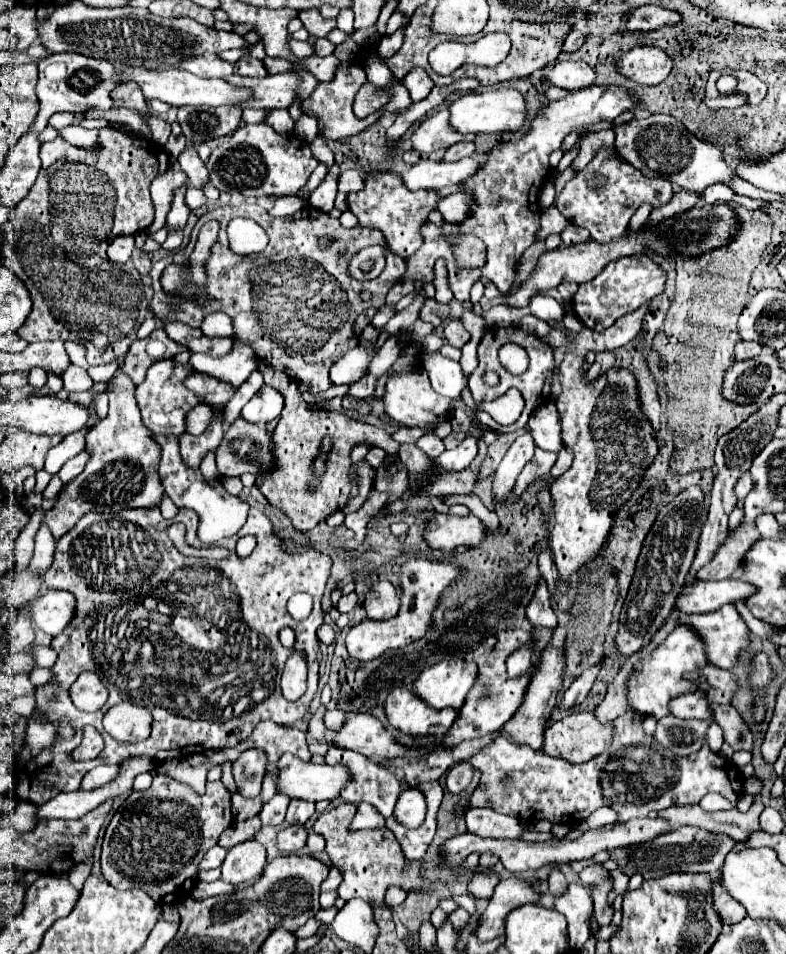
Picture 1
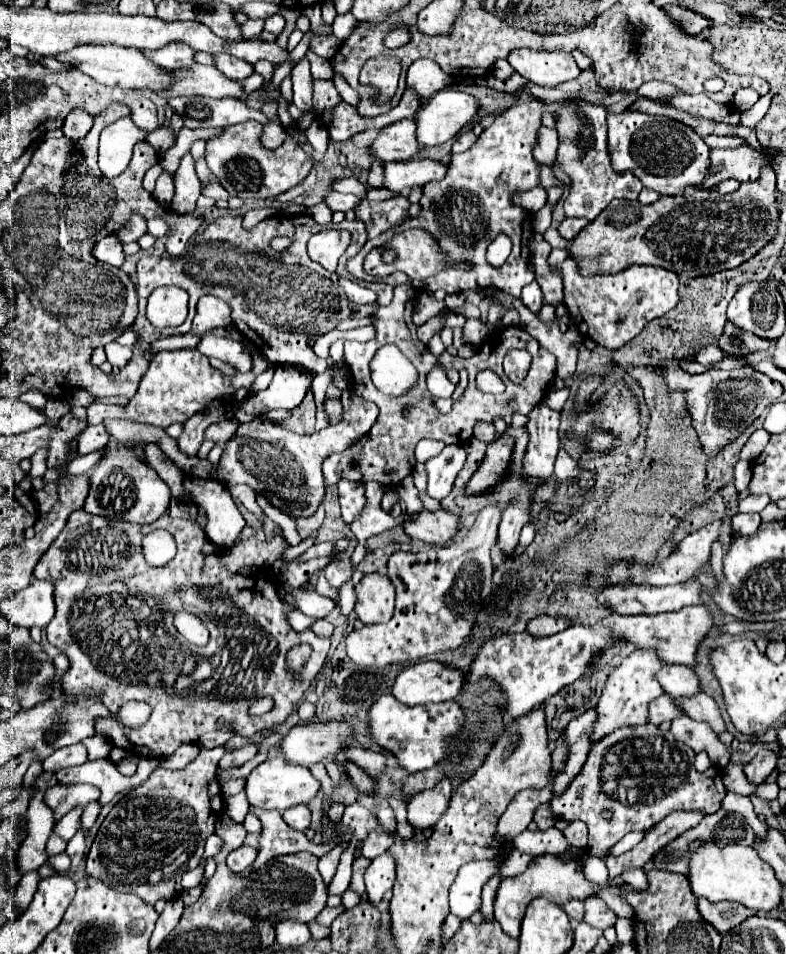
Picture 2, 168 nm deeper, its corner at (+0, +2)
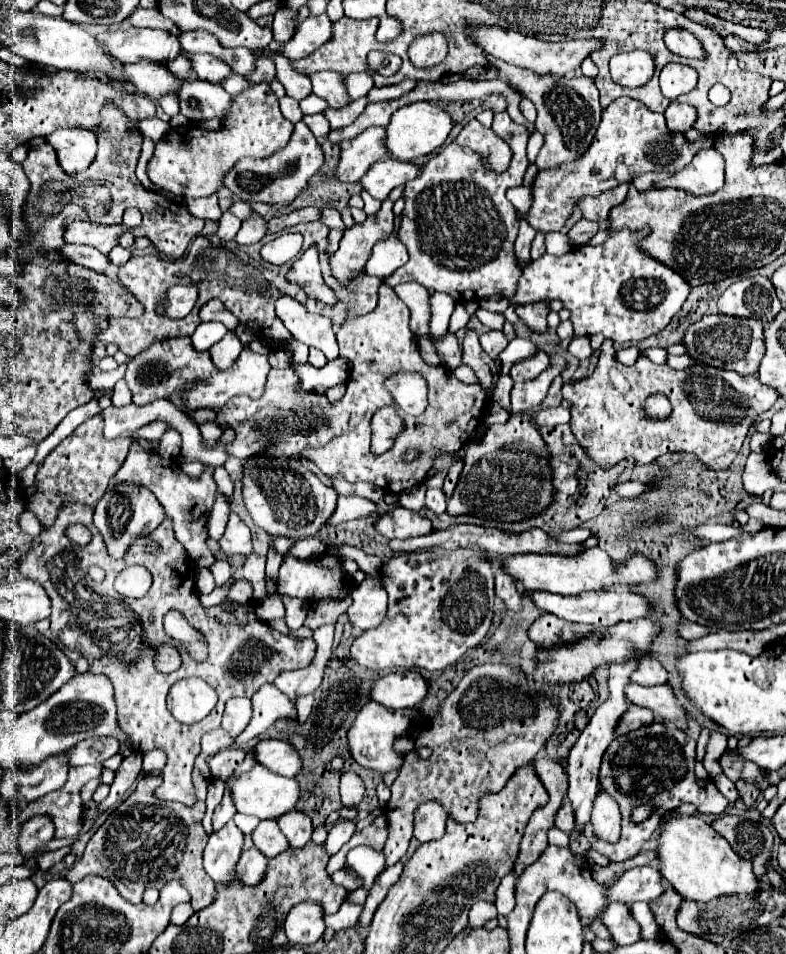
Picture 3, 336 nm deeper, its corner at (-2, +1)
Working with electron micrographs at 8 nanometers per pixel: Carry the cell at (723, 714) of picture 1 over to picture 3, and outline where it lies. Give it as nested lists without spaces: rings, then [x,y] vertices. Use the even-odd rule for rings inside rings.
[[[629,684],[625,688],[625,694],[627,694],[627,700],[631,704],[639,704],[639,706],[645,706],[645,708],[651,708],[655,714],[667,718],[667,720],[683,720],[687,724],[693,724],[695,718],[691,714],[687,714],[673,688],[671,686],[651,686],[651,688],[645,688],[645,686],[639,686],[639,684]]]

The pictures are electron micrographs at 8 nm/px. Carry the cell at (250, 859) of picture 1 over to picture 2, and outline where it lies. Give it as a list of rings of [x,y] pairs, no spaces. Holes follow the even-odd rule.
[[[239,847],[235,851],[229,853],[227,857],[227,867],[233,871],[233,873],[243,873],[257,857],[257,849],[255,847]]]

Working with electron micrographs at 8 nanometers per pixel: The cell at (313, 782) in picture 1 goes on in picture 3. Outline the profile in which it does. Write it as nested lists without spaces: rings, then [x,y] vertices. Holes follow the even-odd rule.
[[[261,764],[255,766],[251,772],[239,776],[237,780],[233,780],[231,792],[233,792],[237,812],[253,814],[261,820],[279,818],[279,816],[291,812],[295,808],[295,804],[299,802],[299,798],[301,798],[301,788],[299,788],[299,782],[295,778],[279,776],[277,772],[271,772],[269,768],[263,768]]]

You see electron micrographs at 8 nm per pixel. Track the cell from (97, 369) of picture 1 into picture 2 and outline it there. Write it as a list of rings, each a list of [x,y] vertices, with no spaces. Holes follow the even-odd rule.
[[[109,343],[109,345],[105,347],[105,353],[107,353],[107,361],[109,361],[113,367],[118,367],[119,369],[125,367],[132,358],[132,348],[117,345],[117,343]]]

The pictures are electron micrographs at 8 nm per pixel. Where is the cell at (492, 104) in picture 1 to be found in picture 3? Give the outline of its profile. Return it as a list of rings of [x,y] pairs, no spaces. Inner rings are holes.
[[[415,102],[415,104],[403,106],[393,114],[393,118],[387,126],[389,154],[393,158],[405,160],[405,162],[411,162],[419,156],[427,156],[443,146],[443,142],[447,140],[453,126],[455,126],[455,122],[451,120],[451,114],[435,102]]]

